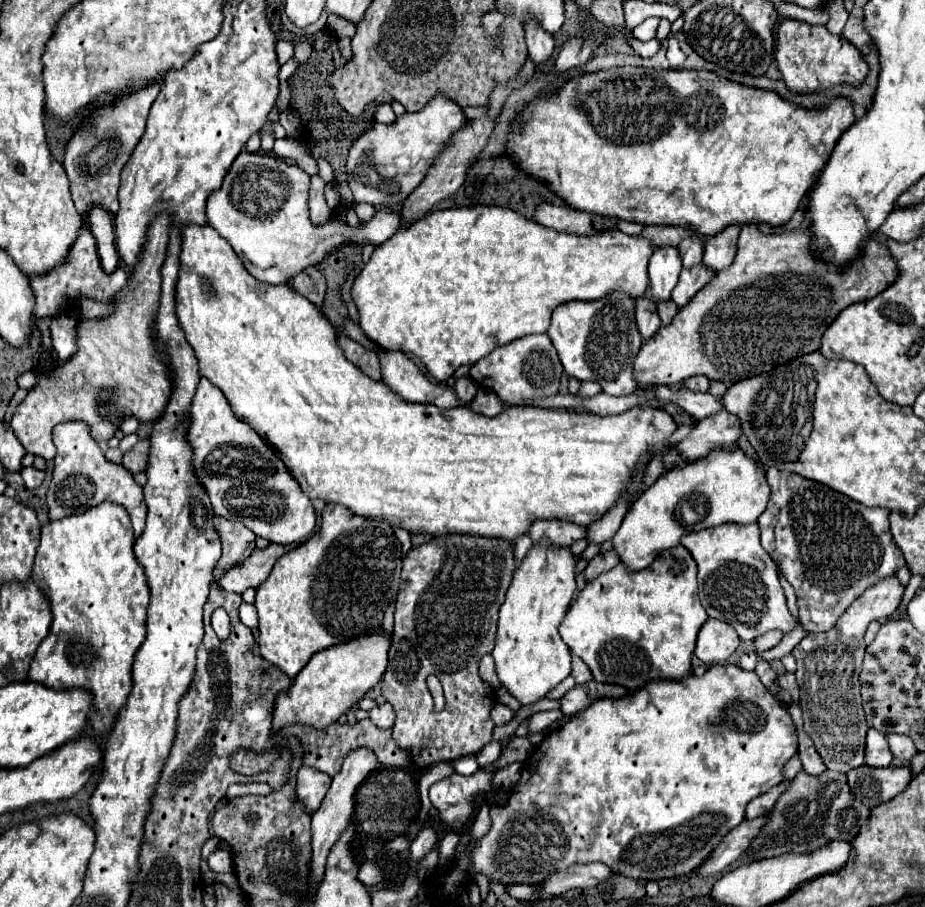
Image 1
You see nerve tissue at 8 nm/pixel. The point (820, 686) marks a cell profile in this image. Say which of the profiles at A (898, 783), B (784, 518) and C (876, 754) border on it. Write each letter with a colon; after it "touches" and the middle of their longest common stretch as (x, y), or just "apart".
A: touches (854, 768)
B: touches (850, 604)
C: touches (865, 745)

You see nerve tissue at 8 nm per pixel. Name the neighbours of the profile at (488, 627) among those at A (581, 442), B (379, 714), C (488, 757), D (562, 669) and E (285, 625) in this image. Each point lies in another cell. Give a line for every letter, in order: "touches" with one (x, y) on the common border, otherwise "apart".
A: touches (475, 536)
B: touches (394, 711)
C: touches (482, 746)
D: touches (499, 609)
E: touches (399, 578)

